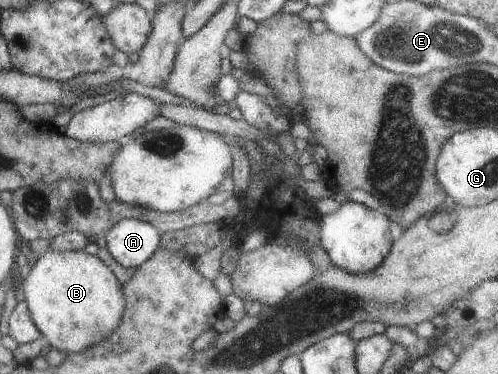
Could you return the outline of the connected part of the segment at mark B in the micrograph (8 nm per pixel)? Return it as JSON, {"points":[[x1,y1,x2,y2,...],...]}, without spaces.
{"points":[[46,251,23,279,22,294,32,322,51,348,78,354,102,344,120,324,126,306,123,285,96,255,84,251]]}

